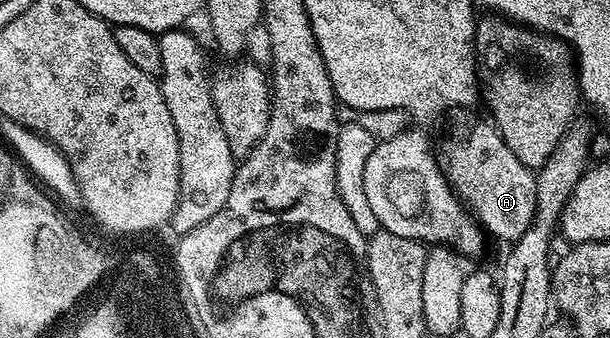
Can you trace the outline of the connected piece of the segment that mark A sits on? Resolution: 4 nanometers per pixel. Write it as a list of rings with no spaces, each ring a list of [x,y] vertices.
[[[488,121],[485,122],[473,122],[470,126],[459,127],[442,144],[441,150],[439,146],[439,161],[449,185],[471,211],[474,219],[490,235],[493,233],[495,239],[514,243],[519,236],[523,236],[523,232],[527,232],[527,228],[535,216],[535,208],[537,207],[535,184],[537,180],[534,171],[524,166],[515,156],[515,152],[511,152],[511,148],[507,148],[507,144],[501,139],[501,134],[496,126]]]

